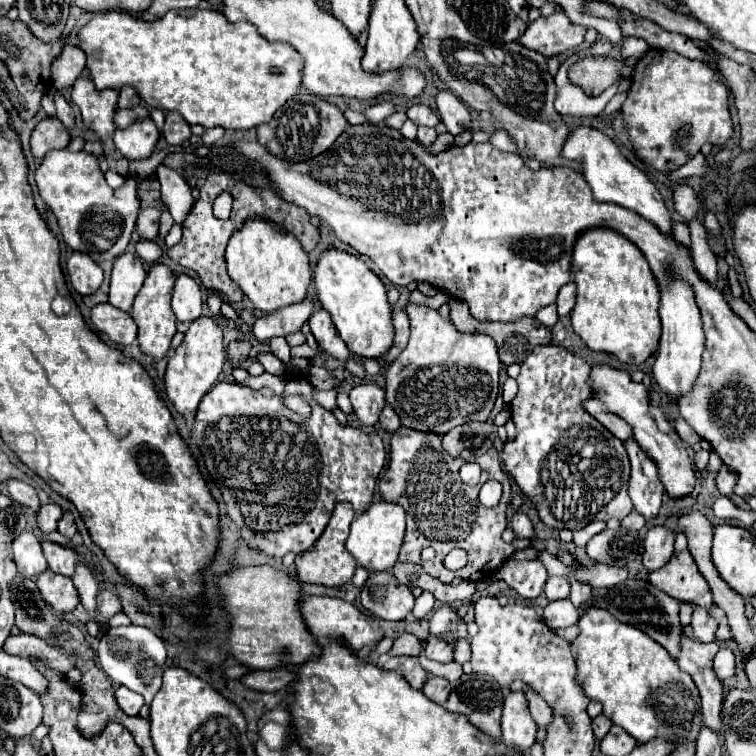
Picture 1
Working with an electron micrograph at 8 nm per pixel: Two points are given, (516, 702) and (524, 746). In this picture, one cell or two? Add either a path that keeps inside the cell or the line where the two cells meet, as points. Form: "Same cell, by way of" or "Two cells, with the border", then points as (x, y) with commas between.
Same cell, by way of (520, 724)

